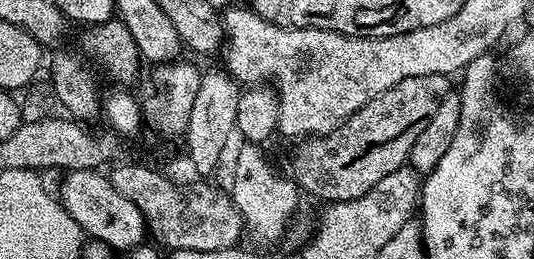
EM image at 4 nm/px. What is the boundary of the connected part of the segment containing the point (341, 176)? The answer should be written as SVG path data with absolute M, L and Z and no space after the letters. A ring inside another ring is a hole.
M418 74L414 78L402 78L398 86L390 86L390 90L382 90L378 98L366 102L362 110L358 110L349 120L340 123L333 132L324 136L313 136L299 141L296 153L292 156L291 179L295 180L296 187L301 193L317 196L323 202L335 202L338 200L349 200L350 198L362 198L366 190L370 190L386 174L394 174L394 170L405 167L408 164L408 155L417 140L418 134L426 130L430 118L438 111L438 105L442 98L450 94L448 88L450 82L448 76L442 74Z

